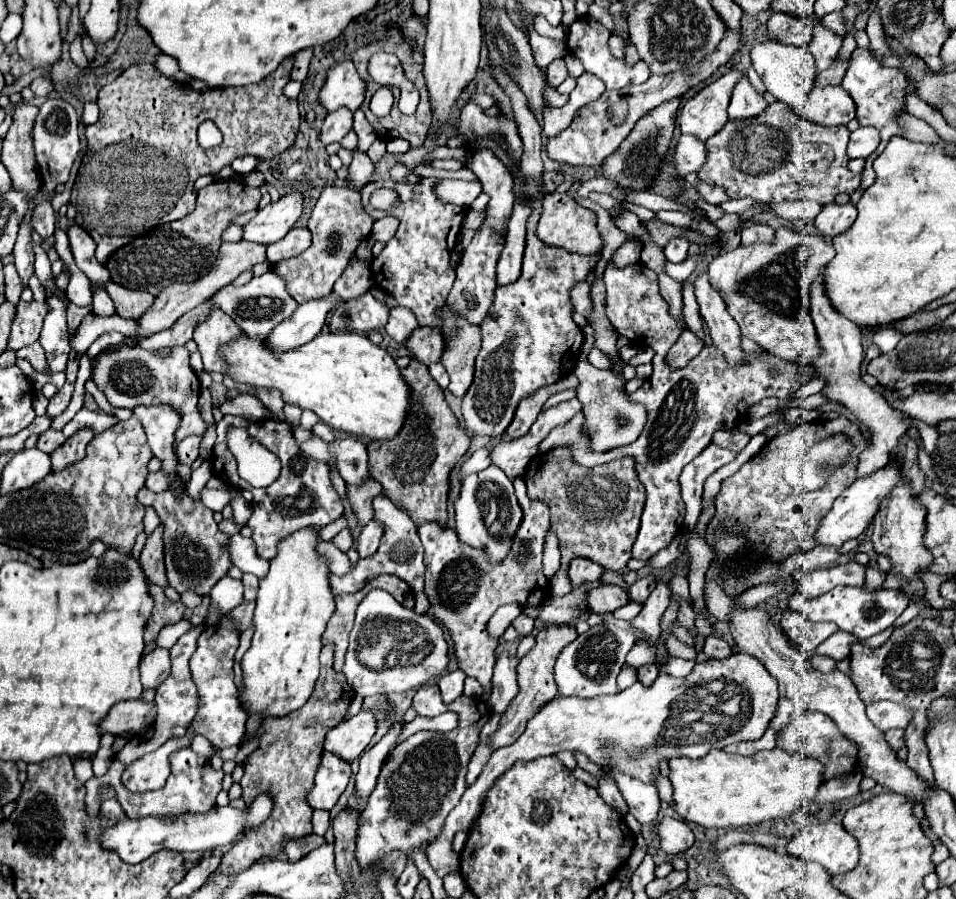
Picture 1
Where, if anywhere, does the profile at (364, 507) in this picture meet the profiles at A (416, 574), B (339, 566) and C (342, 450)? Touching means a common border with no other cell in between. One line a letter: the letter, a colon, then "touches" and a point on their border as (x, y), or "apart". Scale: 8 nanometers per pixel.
A: touches (372, 503)
B: apart
C: touches (360, 485)

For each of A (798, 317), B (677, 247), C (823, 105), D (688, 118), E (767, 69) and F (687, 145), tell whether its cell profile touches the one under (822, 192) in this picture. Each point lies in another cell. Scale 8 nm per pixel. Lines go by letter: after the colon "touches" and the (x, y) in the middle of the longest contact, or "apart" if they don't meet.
A: apart
B: apart
C: touches (817, 122)
D: touches (718, 131)
E: touches (786, 104)
F: touches (706, 156)

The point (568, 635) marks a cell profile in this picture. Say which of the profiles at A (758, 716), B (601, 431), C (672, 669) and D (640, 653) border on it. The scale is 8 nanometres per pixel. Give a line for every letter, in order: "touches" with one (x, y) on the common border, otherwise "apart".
A: touches (526, 724)
B: apart
C: apart
D: apart

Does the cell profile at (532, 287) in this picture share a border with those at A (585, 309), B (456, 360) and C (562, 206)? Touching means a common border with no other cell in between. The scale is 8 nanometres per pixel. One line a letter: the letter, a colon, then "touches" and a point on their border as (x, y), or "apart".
A: touches (570, 295)
B: touches (475, 360)
C: touches (560, 246)

